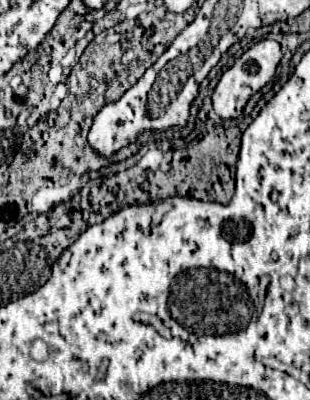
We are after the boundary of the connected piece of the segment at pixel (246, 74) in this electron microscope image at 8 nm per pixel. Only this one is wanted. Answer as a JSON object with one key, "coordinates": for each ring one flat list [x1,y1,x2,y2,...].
{"coordinates":[[263,39,263,41,259,41,257,45,253,45,249,51,245,51,245,53,233,63,233,67,227,69,227,71,221,75,221,79,219,79,219,83,217,83,215,91,213,91,213,109,215,109,215,113,217,113,221,119,233,119,233,117,241,115,241,111,243,111,243,107,247,105,249,97,255,95,259,89,263,89,263,87,273,79,281,57,283,57,281,45,279,45,277,41,273,41,273,39]]}

